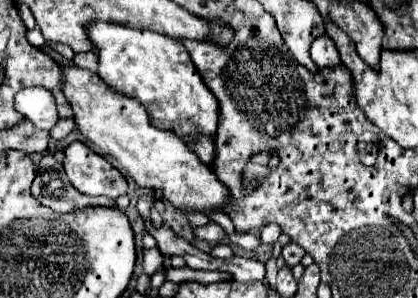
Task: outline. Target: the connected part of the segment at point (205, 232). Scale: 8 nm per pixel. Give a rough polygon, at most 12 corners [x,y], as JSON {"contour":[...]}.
{"contour":[[214,221],[196,227],[194,235],[210,243],[226,237],[224,229]]}

